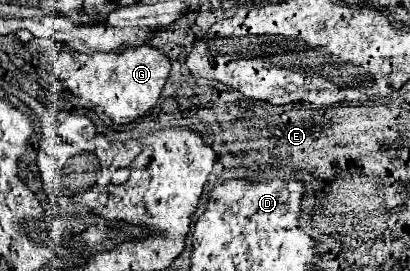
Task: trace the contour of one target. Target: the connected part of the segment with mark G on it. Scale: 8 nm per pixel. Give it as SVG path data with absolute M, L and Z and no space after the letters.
M63 45L51 67L55 69L53 75L59 77L71 93L89 99L93 105L101 105L105 115L113 123L127 125L137 117L145 115L147 111L151 111L151 107L155 107L161 89L165 85L165 79L169 75L171 61L161 49L151 45L139 45L139 47L123 45L121 51L93 53L93 55L69 51L67 45Z

